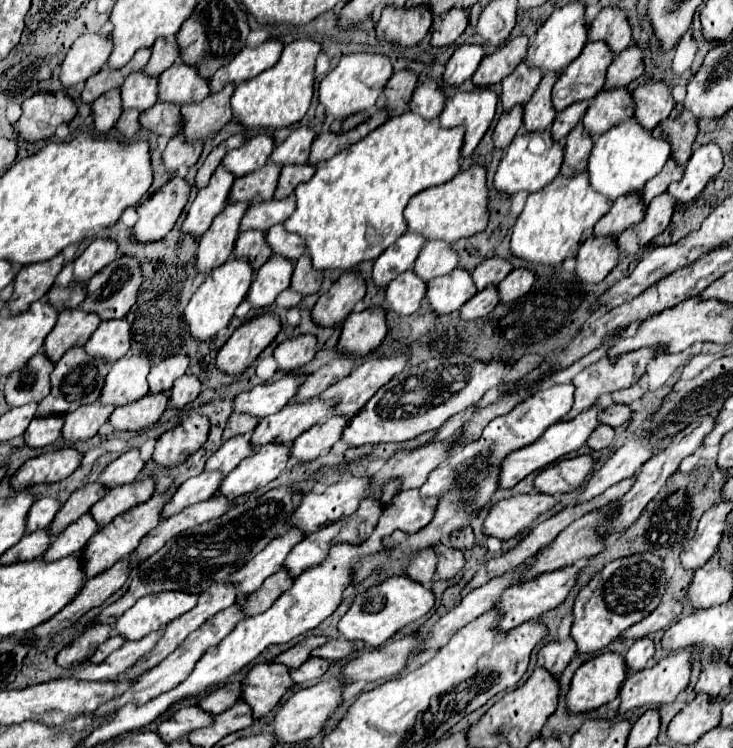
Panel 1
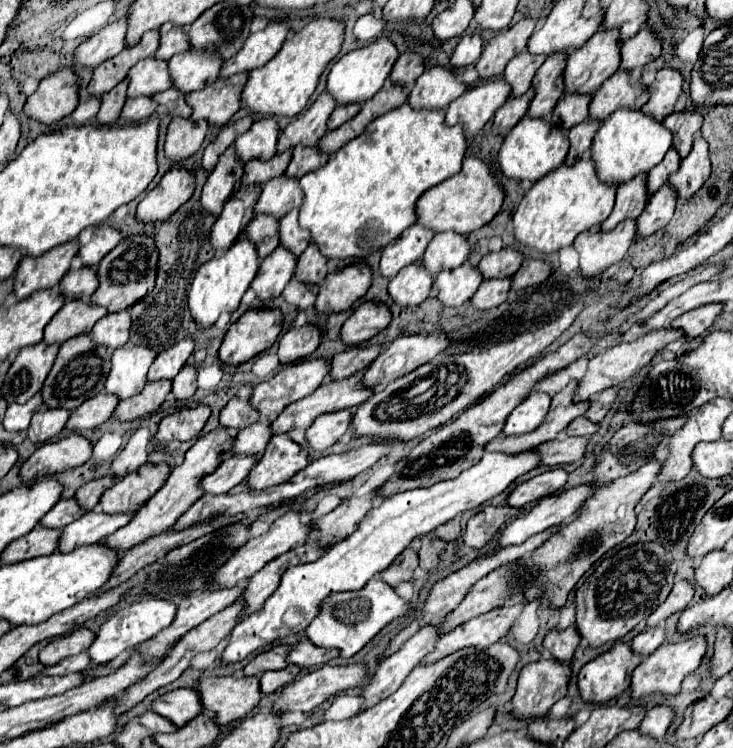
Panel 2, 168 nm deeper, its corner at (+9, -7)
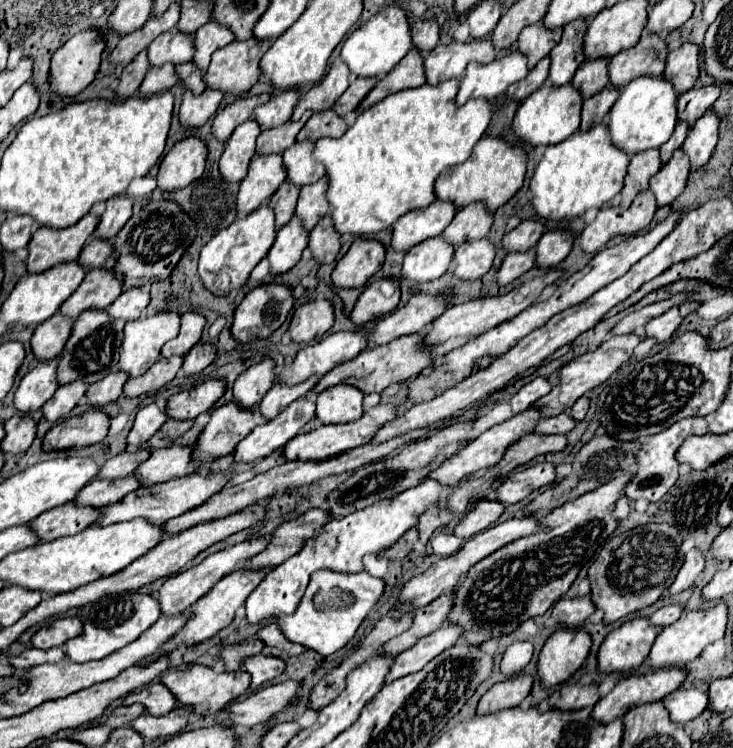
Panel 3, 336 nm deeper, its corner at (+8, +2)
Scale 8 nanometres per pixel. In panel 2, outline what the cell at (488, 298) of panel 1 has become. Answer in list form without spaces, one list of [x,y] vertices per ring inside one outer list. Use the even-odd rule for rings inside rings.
[[[505,278],[505,280],[483,280],[479,290],[475,292],[475,296],[471,298],[473,308],[489,310],[489,308],[503,304],[507,294],[509,294],[509,282],[511,282],[509,278]]]

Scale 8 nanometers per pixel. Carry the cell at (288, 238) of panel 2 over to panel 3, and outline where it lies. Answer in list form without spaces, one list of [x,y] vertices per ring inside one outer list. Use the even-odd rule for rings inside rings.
[[[320,179],[318,183],[302,187],[302,191],[300,191],[296,215],[302,217],[304,227],[308,231],[312,231],[312,227],[318,223],[318,219],[322,219],[330,211],[328,201],[324,199],[326,189],[328,189],[328,179]]]

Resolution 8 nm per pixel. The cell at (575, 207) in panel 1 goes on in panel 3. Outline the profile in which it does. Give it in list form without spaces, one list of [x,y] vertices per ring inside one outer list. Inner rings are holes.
[[[598,123],[588,131],[576,131],[568,139],[548,145],[530,181],[534,193],[532,207],[540,217],[560,221],[562,217],[576,217],[586,209],[600,209],[606,201],[612,201],[624,185],[630,157],[618,147],[612,147],[608,139],[608,127]]]

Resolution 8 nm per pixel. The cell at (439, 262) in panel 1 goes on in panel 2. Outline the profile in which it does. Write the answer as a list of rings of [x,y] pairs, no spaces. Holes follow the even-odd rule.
[[[441,232],[433,236],[421,262],[431,276],[437,276],[443,270],[453,270],[461,266],[467,260],[467,254],[469,244],[465,236],[459,236],[455,232]]]

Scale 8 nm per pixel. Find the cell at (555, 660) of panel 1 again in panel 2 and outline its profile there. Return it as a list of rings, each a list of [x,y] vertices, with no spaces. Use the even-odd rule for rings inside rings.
[[[569,626],[567,630],[563,632],[557,632],[557,630],[551,630],[545,640],[543,640],[543,648],[549,650],[549,654],[555,658],[555,660],[561,660],[563,664],[567,664],[573,654],[575,654],[575,648],[579,646],[581,638],[575,630],[575,626]]]

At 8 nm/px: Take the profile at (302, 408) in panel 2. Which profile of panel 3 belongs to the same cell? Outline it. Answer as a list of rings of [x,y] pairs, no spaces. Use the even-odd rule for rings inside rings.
[[[424,329],[422,333],[414,333],[414,335],[406,335],[406,337],[398,337],[392,343],[380,345],[380,347],[370,347],[362,353],[358,353],[354,359],[344,361],[342,365],[334,367],[332,371],[328,371],[328,375],[324,375],[318,385],[314,387],[314,393],[320,393],[328,387],[334,387],[338,383],[350,383],[354,387],[358,387],[364,393],[380,393],[384,391],[388,385],[392,383],[402,383],[410,377],[420,375],[424,369],[430,369],[434,365],[434,349],[424,345],[428,331]]]

